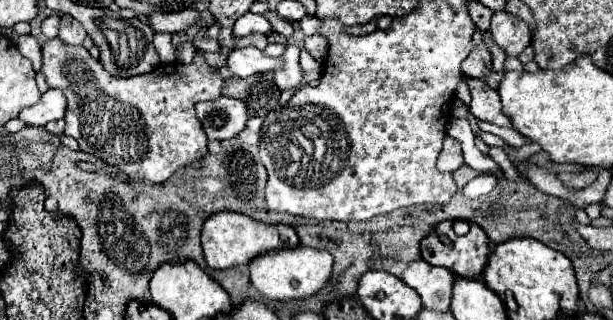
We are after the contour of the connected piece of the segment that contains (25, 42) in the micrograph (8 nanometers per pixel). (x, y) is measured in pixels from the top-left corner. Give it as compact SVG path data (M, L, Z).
M20 36L20 42L18 42L18 46L16 46L18 50L20 50L20 54L22 56L26 56L30 62L32 62L32 66L34 66L34 70L36 72L40 72L40 64L42 64L42 54L40 54L40 46L38 46L38 42L36 42L36 38L34 36Z

